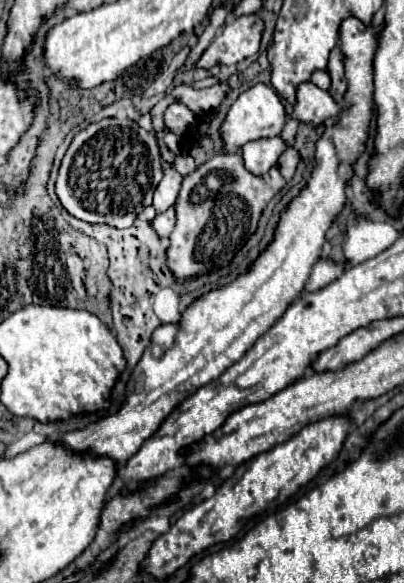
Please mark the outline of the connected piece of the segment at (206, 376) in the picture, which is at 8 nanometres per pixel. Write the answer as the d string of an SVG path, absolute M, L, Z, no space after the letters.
M356 18L344 20L340 26L340 48L346 56L348 90L344 102L348 108L340 114L340 122L326 130L316 142L316 166L312 178L302 194L292 200L282 214L274 242L264 254L260 254L248 274L238 276L226 288L212 290L198 298L182 314L178 324L162 324L152 334L152 344L146 348L134 374L142 376L142 384L138 390L128 388L126 402L116 414L110 414L84 430L62 434L52 442L66 446L74 454L104 456L118 466L126 464L182 398L188 398L200 386L212 382L228 366L238 362L244 352L284 314L290 300L302 292L312 266L322 254L326 230L346 204L346 182L352 176L352 164L364 150L368 138L366 128L372 116L372 58L376 52L374 26L366 28Z

